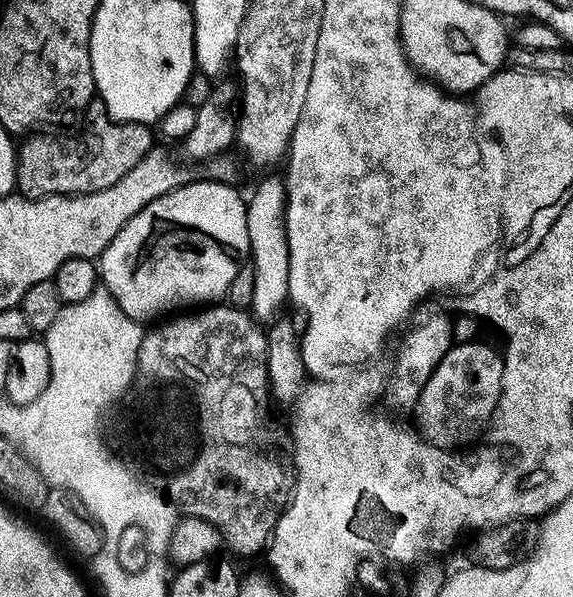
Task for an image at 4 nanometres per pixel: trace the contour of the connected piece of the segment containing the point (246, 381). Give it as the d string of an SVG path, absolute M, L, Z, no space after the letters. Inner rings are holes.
M213 304L196 312L185 312L170 317L141 335L141 347L137 357L137 371L133 378L129 414L133 417L133 446L137 449L137 458L145 469L144 477L150 486L160 490L178 511L191 517L199 517L205 524L214 526L221 533L226 547L237 554L257 554L266 549L282 510L293 494L293 485L297 481L295 454L291 449L291 430L273 415L275 402L270 395L268 378L268 340L266 331L259 325L248 309L228 304Z

